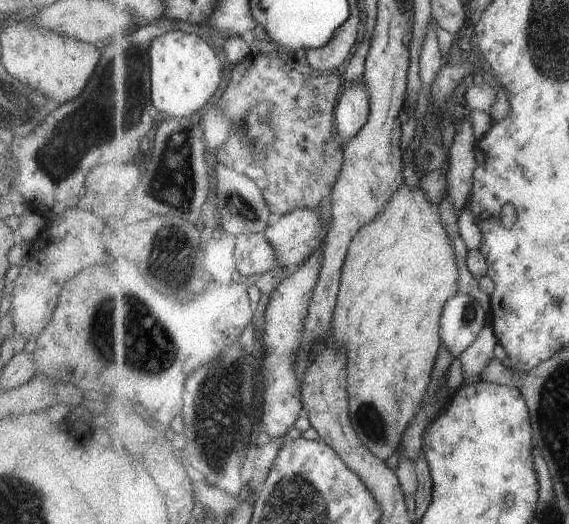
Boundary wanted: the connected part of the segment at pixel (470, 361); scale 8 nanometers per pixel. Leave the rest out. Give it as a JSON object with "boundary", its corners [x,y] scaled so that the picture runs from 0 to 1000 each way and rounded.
{"boundary":[[[859,601],[840,647],[805,681],[815,702],[815,735],[819,731],[838,733],[845,727],[847,708],[868,685],[868,662],[872,662],[875,651],[865,618],[865,601]]]}

